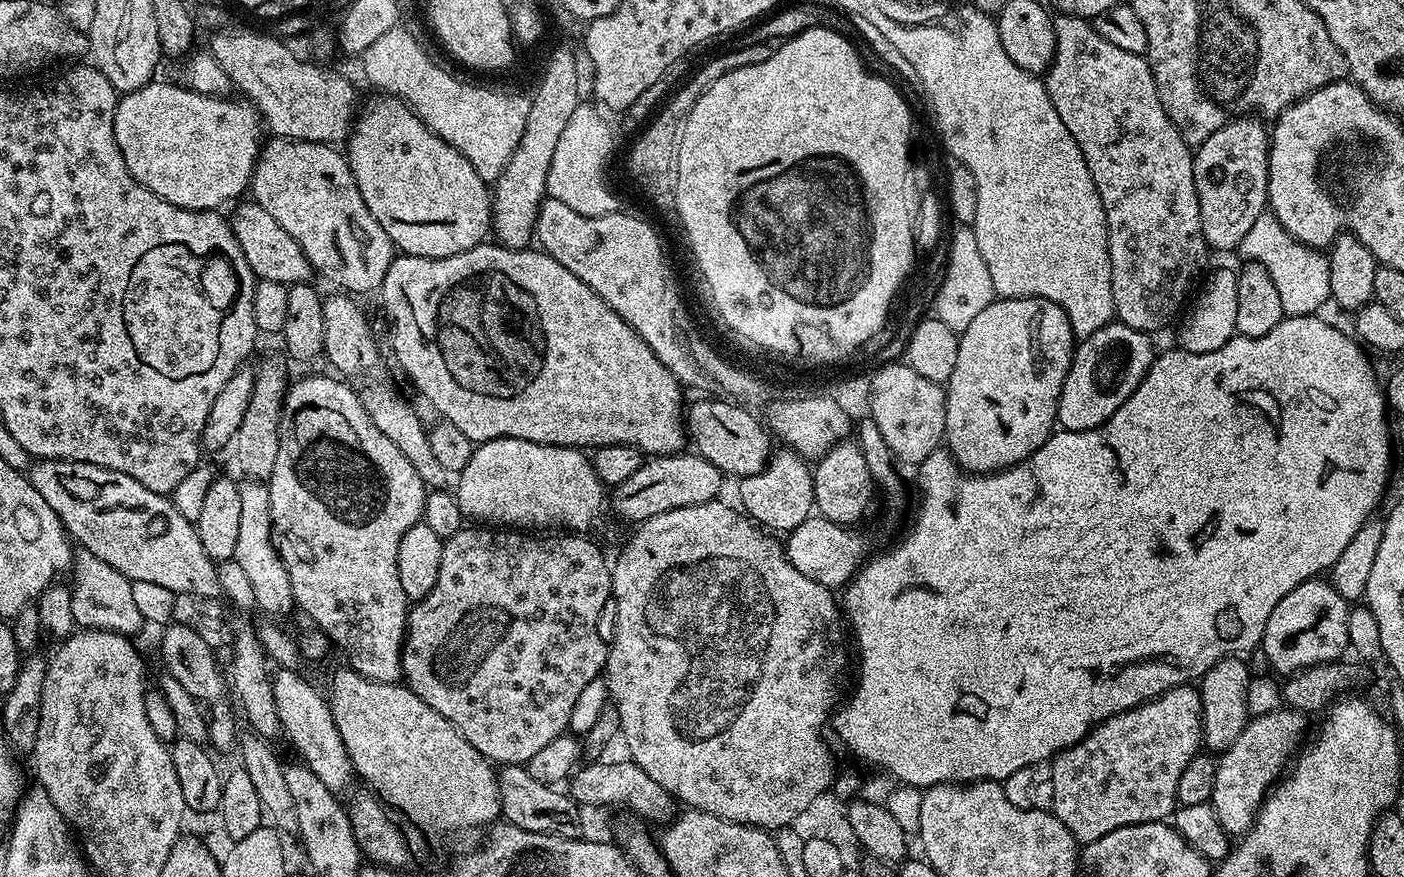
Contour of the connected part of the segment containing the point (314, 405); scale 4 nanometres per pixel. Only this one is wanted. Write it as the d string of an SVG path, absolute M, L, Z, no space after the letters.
M308 376L305 380L298 381L296 385L293 383L287 389L284 402L286 419L280 430L278 458L274 463L272 476L266 480L270 494L270 518L274 543L290 574L290 590L295 607L301 608L316 623L313 625L323 632L335 647L337 644L348 655L347 667L353 668L358 674L371 680L395 684L401 679L404 670L402 666L404 633L408 627L410 611L408 595L402 590L402 581L398 579L398 546L406 530L410 530L410 526L421 523L426 489L418 470L410 466L410 458L406 458L406 454L402 454L402 450L398 450L398 446L390 442L390 438L386 438L386 434L382 434L382 430L378 430L374 422L370 422L370 414L366 414L356 391L343 379L332 376Z

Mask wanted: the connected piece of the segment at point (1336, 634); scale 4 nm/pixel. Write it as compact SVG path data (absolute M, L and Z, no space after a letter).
M1313 578L1294 586L1294 590L1290 590L1290 594L1286 594L1282 598L1282 602L1278 602L1278 606L1274 606L1274 610L1266 622L1262 651L1268 659L1269 669L1276 674L1281 674L1280 672L1291 674L1310 666L1339 661L1343 657L1340 655L1349 651L1348 635L1346 634L1349 607L1349 601L1344 600L1342 594L1338 594L1338 590L1327 579Z

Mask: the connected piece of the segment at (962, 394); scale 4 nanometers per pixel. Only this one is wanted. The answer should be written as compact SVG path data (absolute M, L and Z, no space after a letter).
M997 298L982 314L976 315L959 338L958 363L946 385L946 447L969 474L1001 472L1034 454L1057 427L1058 402L1074 351L1070 318L1062 306L1046 298Z

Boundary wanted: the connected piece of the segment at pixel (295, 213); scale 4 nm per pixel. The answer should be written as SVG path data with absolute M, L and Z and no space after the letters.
M272 138L269 141L269 144L267 141L261 147L260 159L257 160L256 169L252 172L250 196L254 203L262 206L262 210L266 210L266 214L270 214L270 218L274 218L274 222L278 222L278 226L282 226L282 230L286 230L286 234L290 234L290 238L294 238L294 242L298 242L298 246L302 246L302 250L306 254L306 258L311 262L313 269L319 275L321 272L330 283L337 284L340 287L337 289L343 290L348 294L357 294L356 292L373 291L372 293L375 293L377 290L383 288L386 270L392 265L394 259L394 245L391 238L386 234L386 230L382 230L382 226L378 226L378 218L374 218L374 214L370 214L366 202L362 202L362 194L354 182L354 174L350 170L345 153L337 150L330 144L315 144L314 142L306 142L305 140Z

